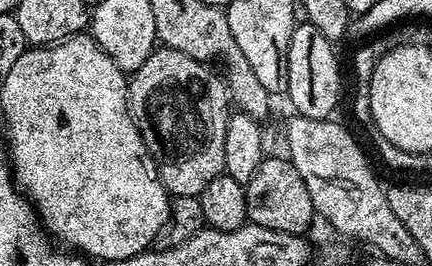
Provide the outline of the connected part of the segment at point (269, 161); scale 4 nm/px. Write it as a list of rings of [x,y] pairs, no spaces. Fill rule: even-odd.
[[[264,156],[261,167],[253,174],[253,179],[245,187],[247,191],[247,220],[252,225],[260,225],[269,231],[281,231],[289,235],[303,235],[308,231],[311,220],[317,214],[313,207],[313,199],[309,199],[309,187],[305,187],[305,179],[297,175],[297,167],[286,156]]]

